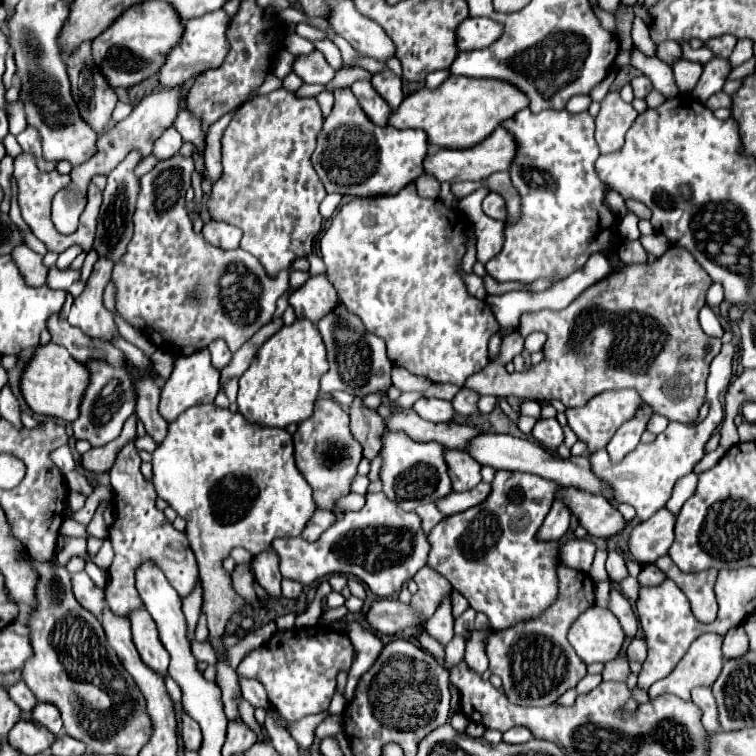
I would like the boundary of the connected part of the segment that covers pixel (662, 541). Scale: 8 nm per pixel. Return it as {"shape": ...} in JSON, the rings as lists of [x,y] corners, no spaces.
{"shape":[[[662,508],[650,520],[634,526],[628,546],[638,564],[654,564],[660,556],[668,554],[674,542],[674,522],[676,516]]]}

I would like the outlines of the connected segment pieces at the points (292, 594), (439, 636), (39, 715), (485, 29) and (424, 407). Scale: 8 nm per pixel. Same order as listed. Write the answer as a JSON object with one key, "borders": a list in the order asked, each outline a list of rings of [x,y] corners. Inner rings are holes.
{"borders":[[[[288,578],[282,580],[282,596],[284,598],[298,598],[300,592],[302,592],[300,582],[294,582],[294,580],[288,580]]],[[[450,594],[444,598],[442,608],[438,608],[438,612],[426,622],[426,632],[438,640],[440,644],[448,644],[454,636],[454,618],[452,618],[452,606],[450,606]]],[[[38,704],[32,714],[30,714],[30,720],[46,726],[52,734],[58,734],[62,730],[62,718],[60,718],[60,712],[54,704]]],[[[466,18],[456,28],[458,50],[478,50],[490,46],[502,34],[502,24],[490,18]]],[[[420,398],[412,404],[412,410],[420,418],[430,420],[430,422],[450,422],[450,418],[454,416],[452,404],[438,398]]]]}

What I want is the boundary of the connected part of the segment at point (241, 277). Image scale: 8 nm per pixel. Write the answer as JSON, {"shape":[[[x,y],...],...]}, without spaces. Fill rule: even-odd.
{"shape":[[[176,154],[158,162],[148,174],[140,178],[140,192],[134,212],[134,236],[126,246],[126,254],[122,254],[112,272],[112,280],[116,284],[116,310],[132,326],[144,330],[156,348],[168,352],[170,356],[194,354],[216,338],[226,340],[230,350],[238,350],[244,342],[248,342],[248,338],[252,338],[258,328],[272,320],[276,302],[288,288],[288,272],[280,272],[276,278],[268,278],[252,254],[244,252],[242,248],[214,248],[204,240],[202,234],[192,230],[184,200],[184,194],[190,188],[192,172],[192,158],[182,158]],[[192,290],[198,294],[198,302],[190,296]]]}

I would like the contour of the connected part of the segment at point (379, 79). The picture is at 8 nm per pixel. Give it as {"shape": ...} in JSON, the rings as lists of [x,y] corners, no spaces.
{"shape":[[[384,68],[382,72],[376,72],[370,82],[372,82],[374,90],[388,102],[390,108],[398,108],[400,106],[400,102],[404,98],[404,94],[402,94],[402,82],[388,68]]]}

